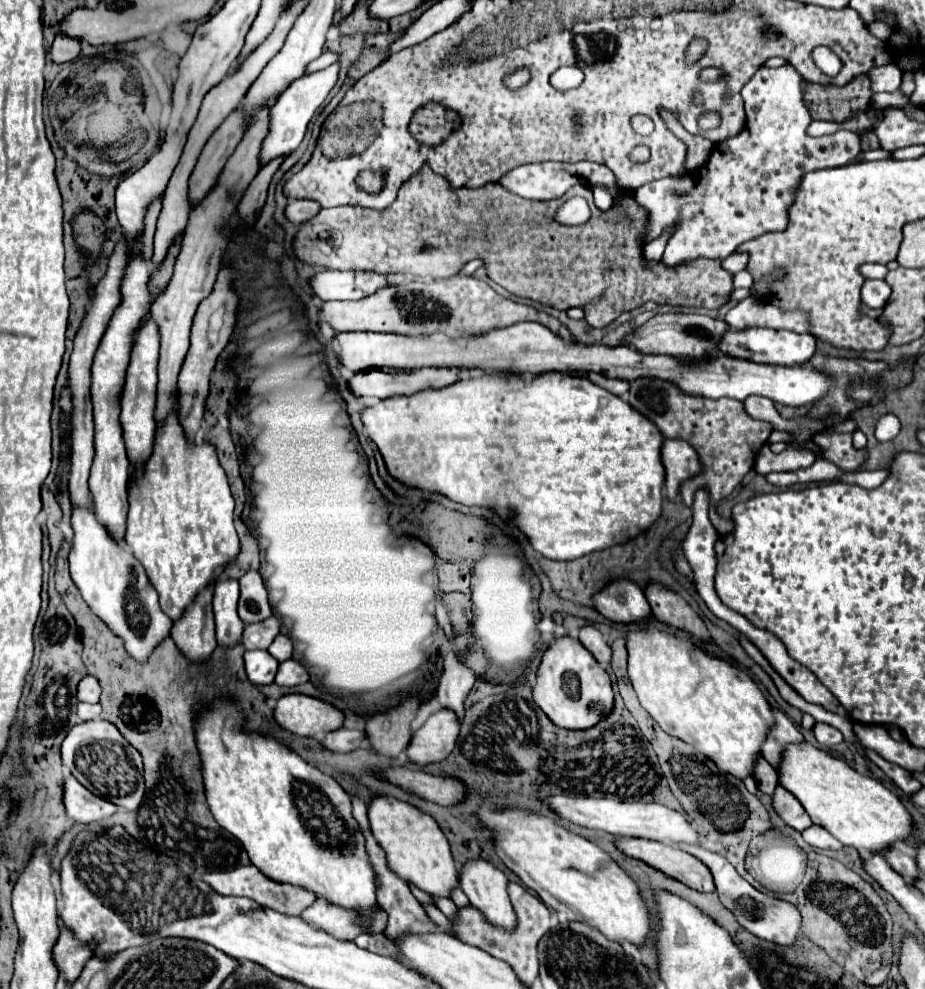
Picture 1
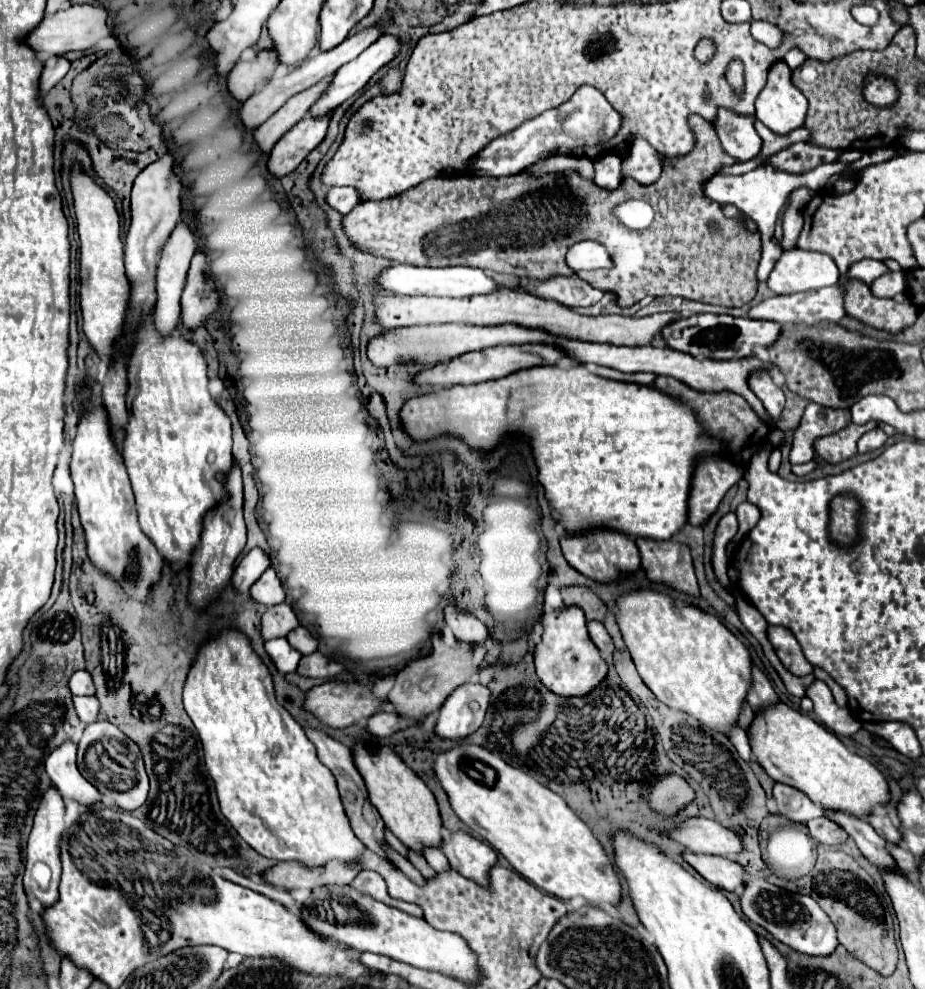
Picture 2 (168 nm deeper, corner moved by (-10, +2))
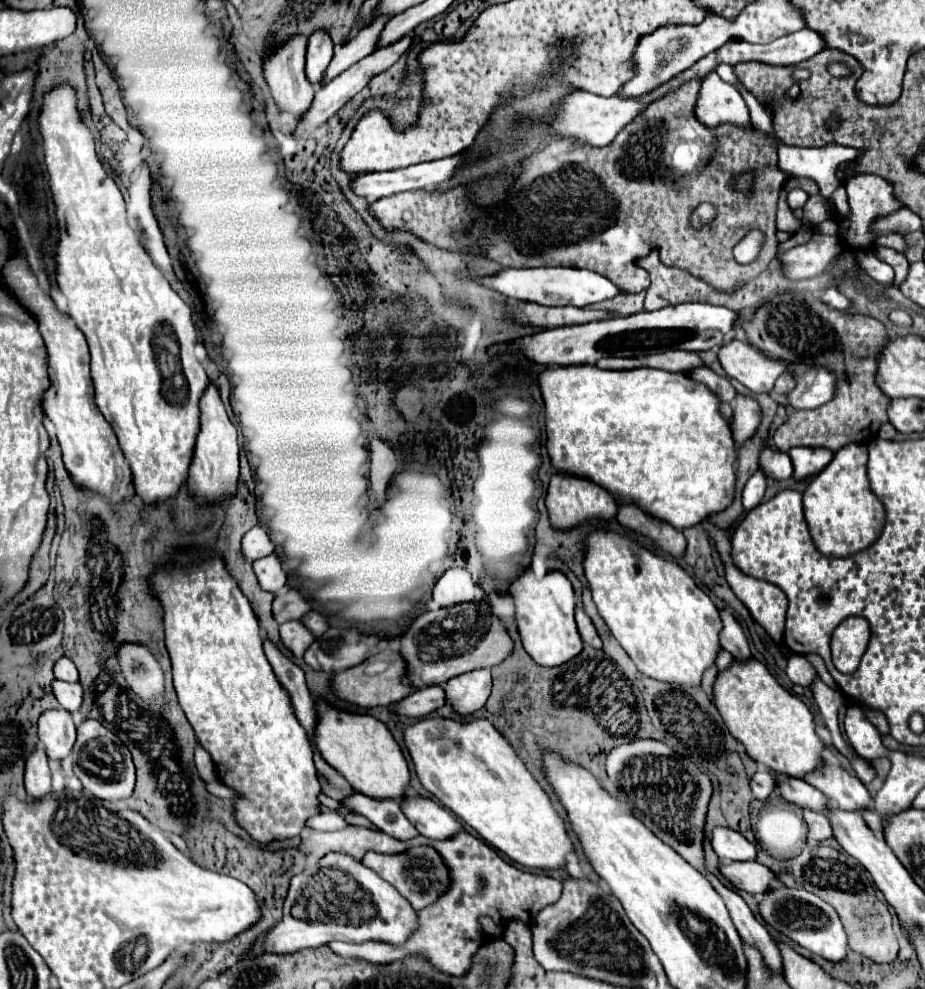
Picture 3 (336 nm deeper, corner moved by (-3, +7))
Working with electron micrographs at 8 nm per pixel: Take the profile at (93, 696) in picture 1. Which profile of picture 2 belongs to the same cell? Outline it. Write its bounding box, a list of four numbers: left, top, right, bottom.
[69,670,95,696]

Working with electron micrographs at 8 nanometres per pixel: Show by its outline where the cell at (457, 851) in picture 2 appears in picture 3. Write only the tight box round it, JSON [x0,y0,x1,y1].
[400,795,462,841]

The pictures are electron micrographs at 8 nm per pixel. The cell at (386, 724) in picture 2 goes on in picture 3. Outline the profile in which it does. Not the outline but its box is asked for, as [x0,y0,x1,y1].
[394,687,444,719]

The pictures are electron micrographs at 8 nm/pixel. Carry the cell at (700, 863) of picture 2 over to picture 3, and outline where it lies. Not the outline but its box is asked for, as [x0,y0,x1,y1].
[718,861,774,893]

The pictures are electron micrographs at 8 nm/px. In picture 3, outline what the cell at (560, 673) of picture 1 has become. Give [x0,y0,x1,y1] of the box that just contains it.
[510,569,582,665]

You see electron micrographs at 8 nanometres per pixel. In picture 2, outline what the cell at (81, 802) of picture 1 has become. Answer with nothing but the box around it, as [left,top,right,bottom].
[45,740,101,806]

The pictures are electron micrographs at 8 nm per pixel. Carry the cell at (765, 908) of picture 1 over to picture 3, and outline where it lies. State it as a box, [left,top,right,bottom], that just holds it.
[758,887,846,961]

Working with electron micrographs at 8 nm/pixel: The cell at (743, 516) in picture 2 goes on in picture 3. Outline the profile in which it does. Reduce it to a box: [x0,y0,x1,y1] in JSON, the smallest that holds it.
[742,469,766,511]

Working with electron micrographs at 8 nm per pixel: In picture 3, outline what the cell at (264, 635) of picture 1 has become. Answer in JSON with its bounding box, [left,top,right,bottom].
[272,589,312,625]

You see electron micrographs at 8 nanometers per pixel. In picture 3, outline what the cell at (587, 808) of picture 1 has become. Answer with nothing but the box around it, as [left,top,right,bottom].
[712,827,756,861]

